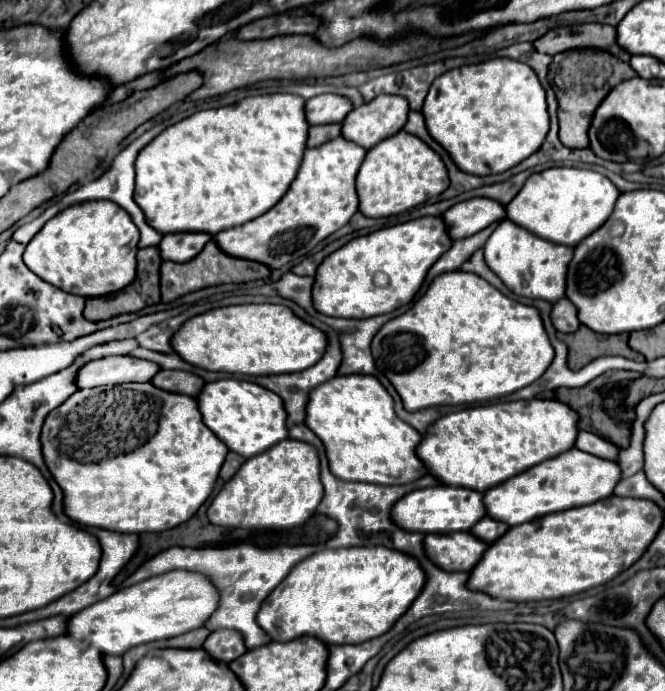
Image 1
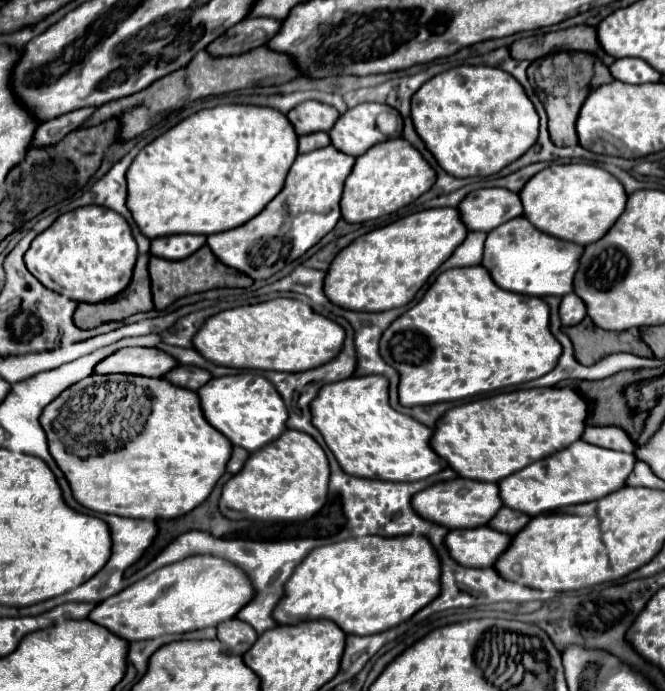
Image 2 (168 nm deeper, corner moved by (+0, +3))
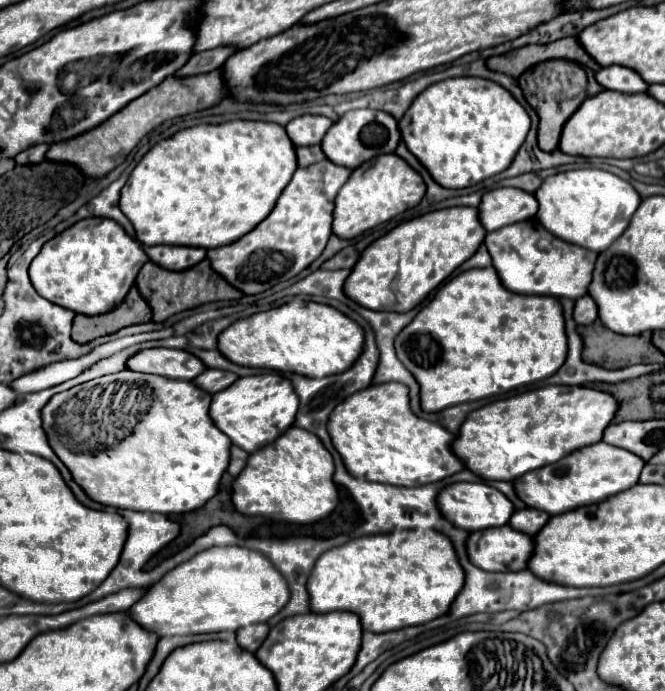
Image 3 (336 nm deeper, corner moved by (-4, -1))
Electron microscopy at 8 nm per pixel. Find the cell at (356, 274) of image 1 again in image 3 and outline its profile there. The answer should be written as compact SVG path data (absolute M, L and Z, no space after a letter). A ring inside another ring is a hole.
M456 206L428 212L396 226L392 232L372 242L352 268L344 290L364 308L408 312L424 302L432 290L466 262L484 238L486 230L480 224L478 208Z

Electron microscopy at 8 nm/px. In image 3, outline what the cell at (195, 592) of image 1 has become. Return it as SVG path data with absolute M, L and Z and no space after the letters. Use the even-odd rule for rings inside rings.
M216 546L170 570L162 580L150 586L146 596L138 600L130 612L146 630L160 636L182 636L238 630L268 622L288 600L288 582L262 552L242 546Z

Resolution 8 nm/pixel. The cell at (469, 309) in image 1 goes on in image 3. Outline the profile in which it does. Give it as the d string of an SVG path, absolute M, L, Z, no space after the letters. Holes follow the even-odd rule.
M492 266L466 270L444 284L432 302L398 334L396 354L420 384L420 402L426 412L440 412L456 404L492 398L518 386L546 380L566 362L568 338L562 306L554 296L524 296L506 290Z

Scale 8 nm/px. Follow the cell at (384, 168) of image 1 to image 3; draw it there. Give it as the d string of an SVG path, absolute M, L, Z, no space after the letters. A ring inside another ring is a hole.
M384 154L376 156L364 166L358 166L348 182L340 188L340 194L336 196L336 206L334 206L334 220L332 220L332 230L338 238L350 240L366 230L394 218L396 214L402 214L404 210L414 208L426 192L426 186L416 170L412 170L400 156L396 154Z

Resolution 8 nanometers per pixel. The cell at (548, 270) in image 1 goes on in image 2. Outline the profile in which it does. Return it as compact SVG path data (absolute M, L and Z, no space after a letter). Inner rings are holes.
M518 216L488 232L482 266L490 272L492 280L508 292L540 298L564 296L572 292L572 278L578 268L582 250L584 248L574 242L558 240L536 230L524 216Z

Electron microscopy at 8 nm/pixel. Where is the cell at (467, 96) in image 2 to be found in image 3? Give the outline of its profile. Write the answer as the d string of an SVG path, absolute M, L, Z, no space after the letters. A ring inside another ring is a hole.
M464 76L428 86L428 90L424 90L424 94L420 94L416 102L412 102L408 114L404 114L398 126L406 148L422 162L422 166L430 172L434 182L438 182L444 188L466 188L510 166L530 130L530 116L500 84L484 78Z

